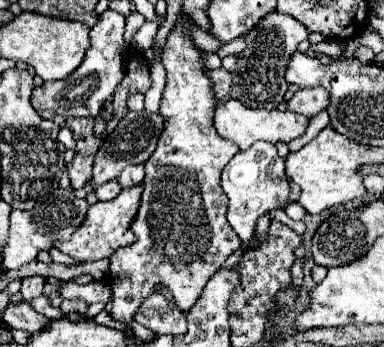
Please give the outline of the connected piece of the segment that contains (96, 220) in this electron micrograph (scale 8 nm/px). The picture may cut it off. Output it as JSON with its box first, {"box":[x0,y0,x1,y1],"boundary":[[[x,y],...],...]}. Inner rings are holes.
{"box":[54,186,142,262],"boundary":[[[142,186],[126,188],[110,202],[96,202],[94,206],[88,208],[84,222],[80,224],[80,228],[76,228],[72,238],[66,242],[56,242],[54,246],[78,262],[110,258],[120,246],[128,246],[134,242],[134,234],[130,230],[130,224],[136,216],[136,208],[140,204],[140,192],[142,192]]]}

